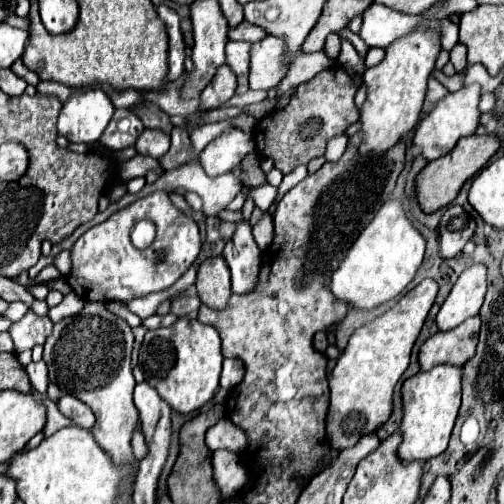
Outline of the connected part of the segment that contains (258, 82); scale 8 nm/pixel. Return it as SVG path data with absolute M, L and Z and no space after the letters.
M266 35L250 49L250 89L272 89L286 77L288 65L284 61L284 43Z

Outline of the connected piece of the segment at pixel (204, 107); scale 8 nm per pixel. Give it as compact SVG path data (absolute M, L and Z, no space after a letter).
M222 65L210 85L200 93L200 109L198 111L210 111L216 107L222 107L236 91L236 75L230 71L230 67Z

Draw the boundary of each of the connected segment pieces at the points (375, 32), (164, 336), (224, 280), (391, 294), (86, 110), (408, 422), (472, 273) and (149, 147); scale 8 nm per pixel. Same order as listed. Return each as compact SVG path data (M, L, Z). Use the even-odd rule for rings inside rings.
M372 3L362 17L360 37L368 47L388 47L394 39L408 35L422 23L420 15L406 15L380 3Z
M180 317L170 327L160 327L146 333L138 363L144 371L146 383L154 385L174 411L186 415L200 409L216 395L222 359L224 357L220 353L218 331L210 325L200 323L198 319Z
M224 257L206 259L198 267L196 289L198 289L198 297L204 305L208 305L216 311L220 311L228 305L232 291L230 291L230 269L228 269Z
M386 201L340 261L330 279L330 291L354 309L374 309L394 299L414 279L424 257L424 247L424 237L412 227L402 205Z
M100 89L74 91L58 117L58 133L70 143L94 143L114 115L110 97Z
M438 365L430 371L418 373L404 381L402 385L402 423L398 431L402 433L402 443L398 445L398 459L402 463L428 461L448 447L450 431L454 427L460 409L460 379L462 369L454 365Z
M472 265L458 277L450 295L440 307L436 317L438 329L450 331L468 317L478 315L484 295L486 295L486 265Z
M144 129L136 139L136 151L142 155L150 155L154 159L162 157L170 147L170 135L158 129Z

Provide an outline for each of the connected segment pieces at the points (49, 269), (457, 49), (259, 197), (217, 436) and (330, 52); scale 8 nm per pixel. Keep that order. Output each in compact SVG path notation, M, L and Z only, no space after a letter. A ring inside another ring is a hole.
M54 265L47 266L38 274L35 279L30 281L30 287L32 287L32 285L38 285L38 283L41 282L59 279L61 276L62 275L60 275L60 272L58 269L56 269L56 267L54 267Z
M456 43L450 51L450 63L454 65L456 73L462 73L466 69L466 47L462 43Z
M265 184L258 188L243 187L243 193L246 198L251 198L256 207L262 211L267 211L275 201L278 188L270 184Z
M220 419L216 425L210 427L210 431L206 431L205 443L210 451L228 449L232 453L240 453L242 447L246 447L246 435L228 419Z
M338 33L330 34L324 45L324 52L330 58L336 58L340 53L340 35Z

